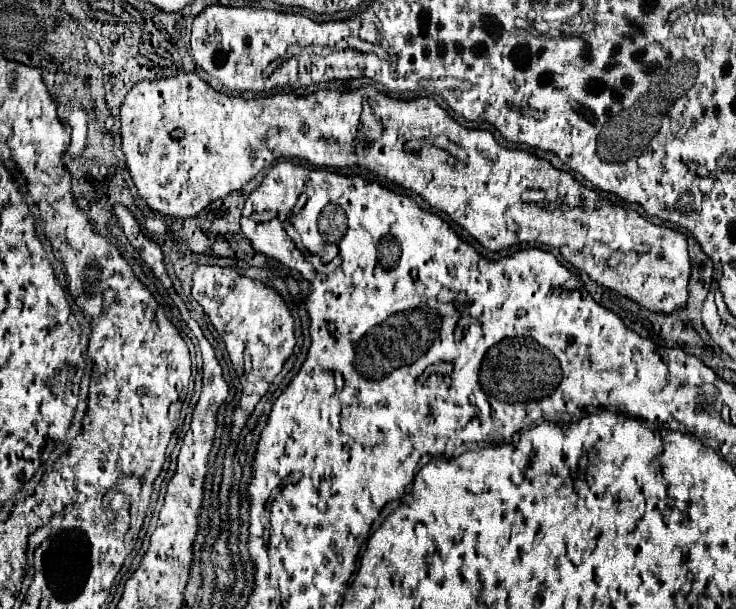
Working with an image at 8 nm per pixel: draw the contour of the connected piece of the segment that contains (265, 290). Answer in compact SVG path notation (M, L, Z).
M199 266L195 270L193 298L203 306L215 330L225 340L229 358L243 384L243 408L251 414L273 378L281 372L285 360L293 354L295 322L291 310L275 288L223 266Z

